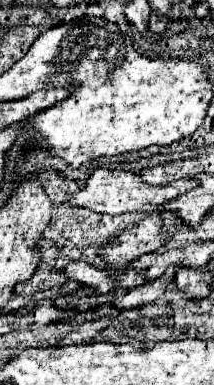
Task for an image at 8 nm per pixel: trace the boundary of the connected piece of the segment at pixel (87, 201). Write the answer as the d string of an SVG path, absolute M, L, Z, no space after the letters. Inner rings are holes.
M97 169L93 175L87 179L85 187L79 189L77 193L69 195L69 203L73 207L85 207L95 213L109 213L109 215L119 215L127 211L145 211L145 209L155 209L161 203L167 203L171 199L177 198L194 189L197 186L196 179L180 179L164 186L147 185L141 181L137 173L129 171L111 171L111 169Z

